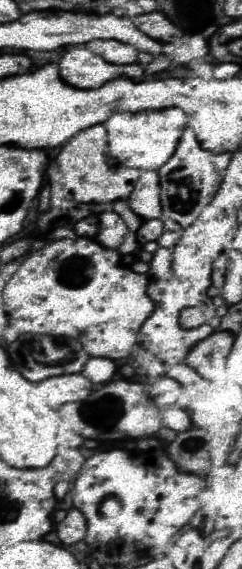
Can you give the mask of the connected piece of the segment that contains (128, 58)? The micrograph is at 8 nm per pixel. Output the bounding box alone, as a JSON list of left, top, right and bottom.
[86,40,138,64]

